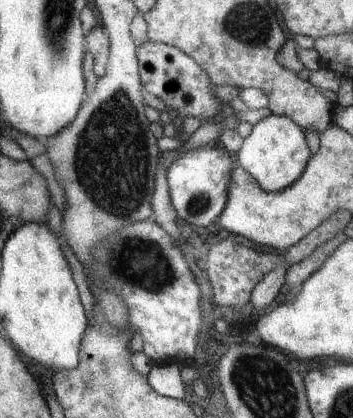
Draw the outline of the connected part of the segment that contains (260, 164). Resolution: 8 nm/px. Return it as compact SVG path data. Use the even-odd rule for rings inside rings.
M274 113L259 120L253 126L251 134L244 138L244 143L236 154L238 154L235 157L236 164L250 173L268 192L278 192L294 184L294 181L302 176L313 155L305 137L305 130L289 116Z

